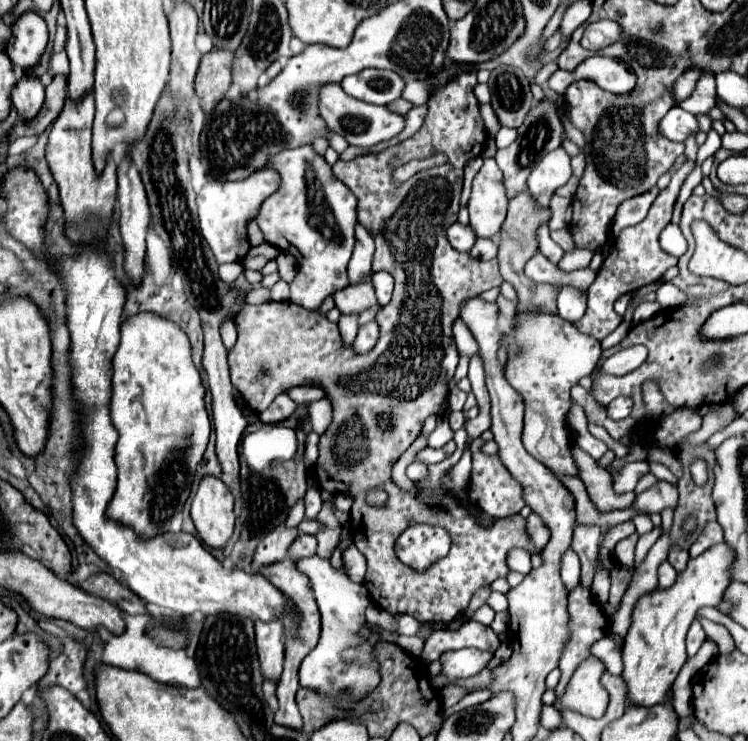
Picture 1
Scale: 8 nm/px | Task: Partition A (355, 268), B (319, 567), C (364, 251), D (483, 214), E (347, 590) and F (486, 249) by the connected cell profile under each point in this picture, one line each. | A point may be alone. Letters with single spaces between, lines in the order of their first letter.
A C
B E
D
F

